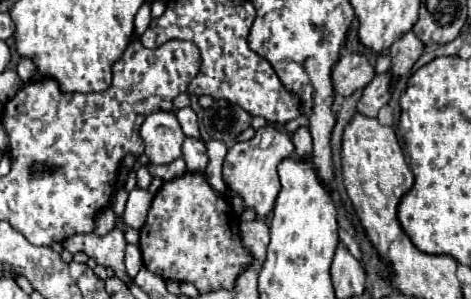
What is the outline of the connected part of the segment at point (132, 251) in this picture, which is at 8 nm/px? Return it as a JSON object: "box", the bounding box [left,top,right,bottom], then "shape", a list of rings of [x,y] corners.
{"box":[125,245,143,279],"shape":[[[127,245],[127,253],[125,253],[125,269],[127,269],[127,275],[131,279],[135,279],[137,271],[141,267],[143,267],[143,259],[141,259],[139,245]]]}

